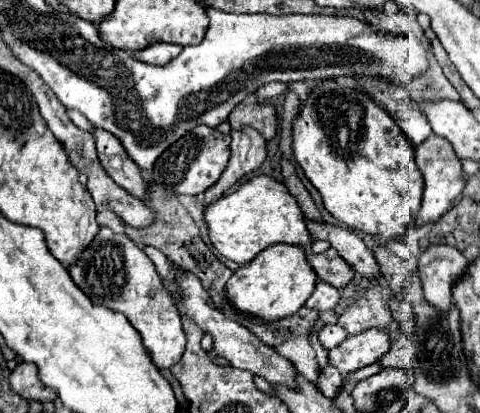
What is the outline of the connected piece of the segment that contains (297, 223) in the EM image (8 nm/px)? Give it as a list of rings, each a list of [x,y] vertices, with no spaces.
[[[263,174],[253,176],[251,180],[243,182],[235,192],[223,194],[215,202],[207,204],[205,224],[209,228],[209,240],[213,248],[221,256],[237,264],[251,262],[261,250],[277,242],[299,246],[307,246],[311,242],[311,234],[305,226],[303,212],[297,200],[289,194],[283,182]]]

